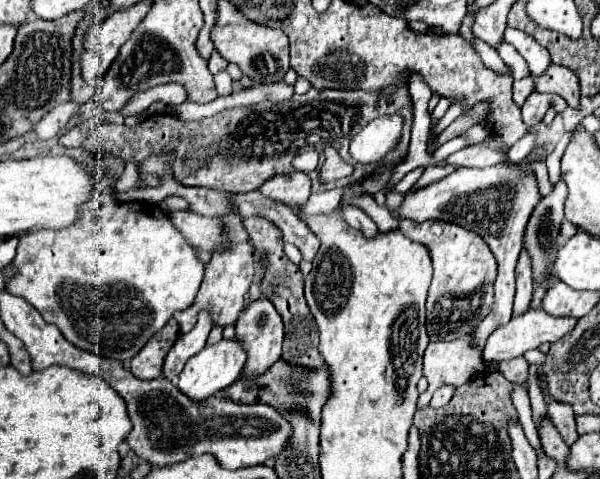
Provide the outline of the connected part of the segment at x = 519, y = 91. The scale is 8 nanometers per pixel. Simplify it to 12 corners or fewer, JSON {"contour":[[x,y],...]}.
{"contour":[[534,79],[514,81],[512,97],[518,107],[534,93]]}

